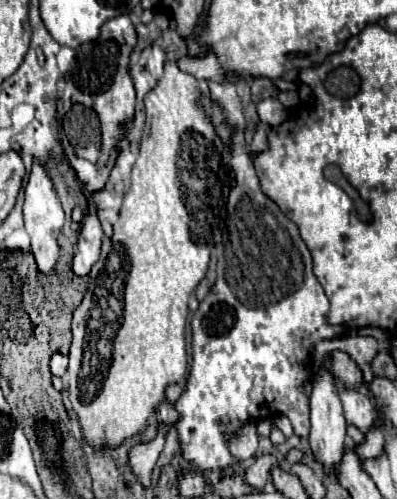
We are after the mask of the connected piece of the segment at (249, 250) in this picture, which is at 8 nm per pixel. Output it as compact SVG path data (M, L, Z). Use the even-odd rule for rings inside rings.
M237 79L229 83L207 81L211 97L223 107L227 123L237 129L231 145L231 167L237 177L237 185L231 189L227 201L227 241L217 249L217 283L209 295L201 301L193 321L193 365L189 373L187 387L177 401L177 411L183 417L179 423L179 443L183 457L191 461L201 471L211 471L215 467L227 467L231 463L231 453L227 447L227 433L239 429L245 421L255 421L271 415L285 413L295 429L295 435L309 435L309 399L303 393L303 385L309 381L309 355L315 345L325 339L333 339L351 331L349 325L327 323L329 299L317 277L313 275L313 263L307 245L299 237L297 225L285 217L285 213L271 201L259 185L257 173L253 169L249 151L243 141L243 109L237 95Z

